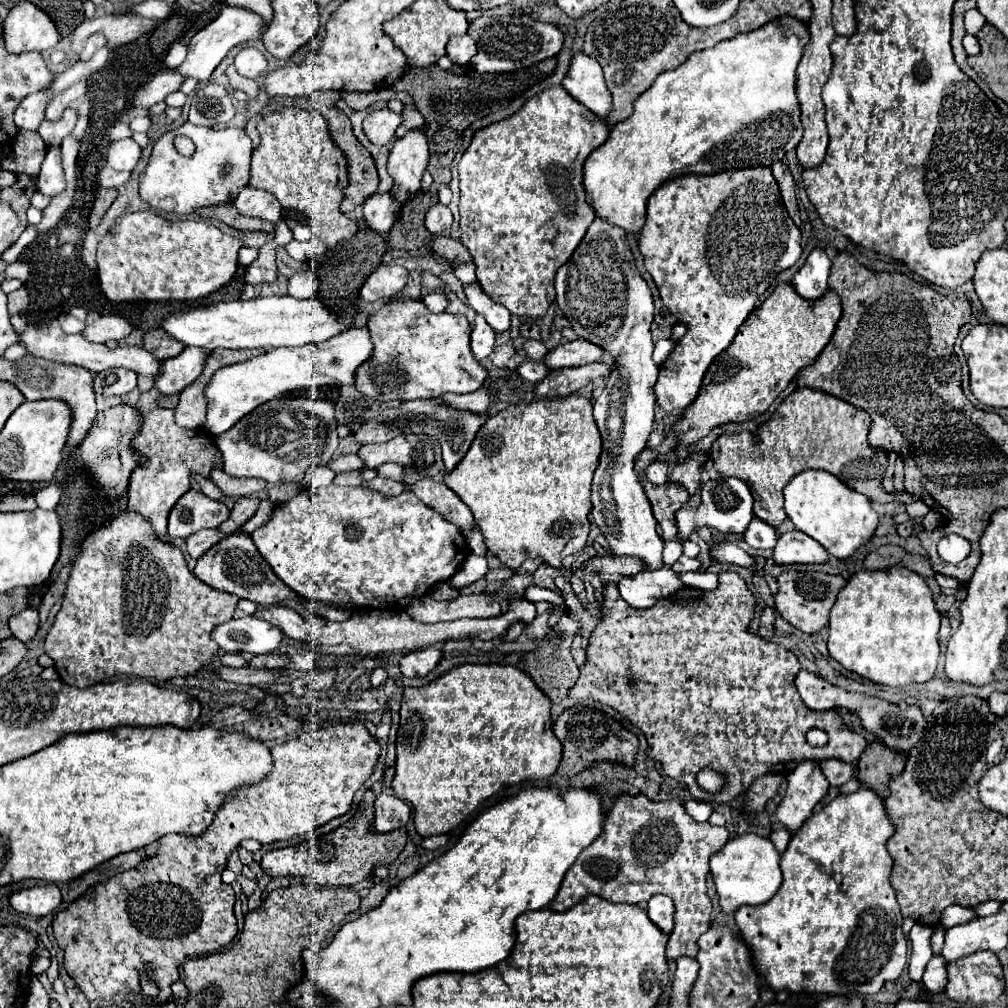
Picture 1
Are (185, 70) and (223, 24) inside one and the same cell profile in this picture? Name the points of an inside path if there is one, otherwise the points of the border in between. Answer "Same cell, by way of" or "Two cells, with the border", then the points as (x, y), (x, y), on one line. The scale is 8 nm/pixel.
Same cell, by way of (211, 50)

